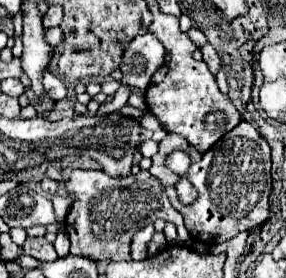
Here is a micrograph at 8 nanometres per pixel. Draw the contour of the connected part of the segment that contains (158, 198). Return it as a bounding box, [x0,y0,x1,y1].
[65,169,193,261]

